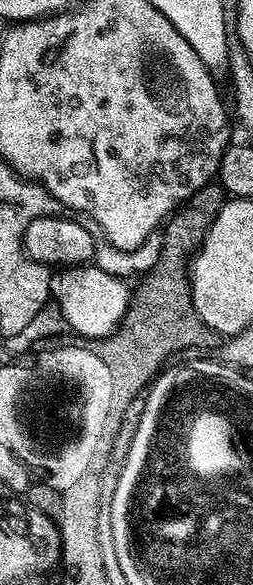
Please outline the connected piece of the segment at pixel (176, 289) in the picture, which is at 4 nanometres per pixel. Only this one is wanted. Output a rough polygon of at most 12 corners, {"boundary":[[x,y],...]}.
{"boundary":[[199,188],[164,224],[159,261],[124,321],[90,339],[96,370],[153,367],[217,351],[192,297],[189,258],[221,212]]}

